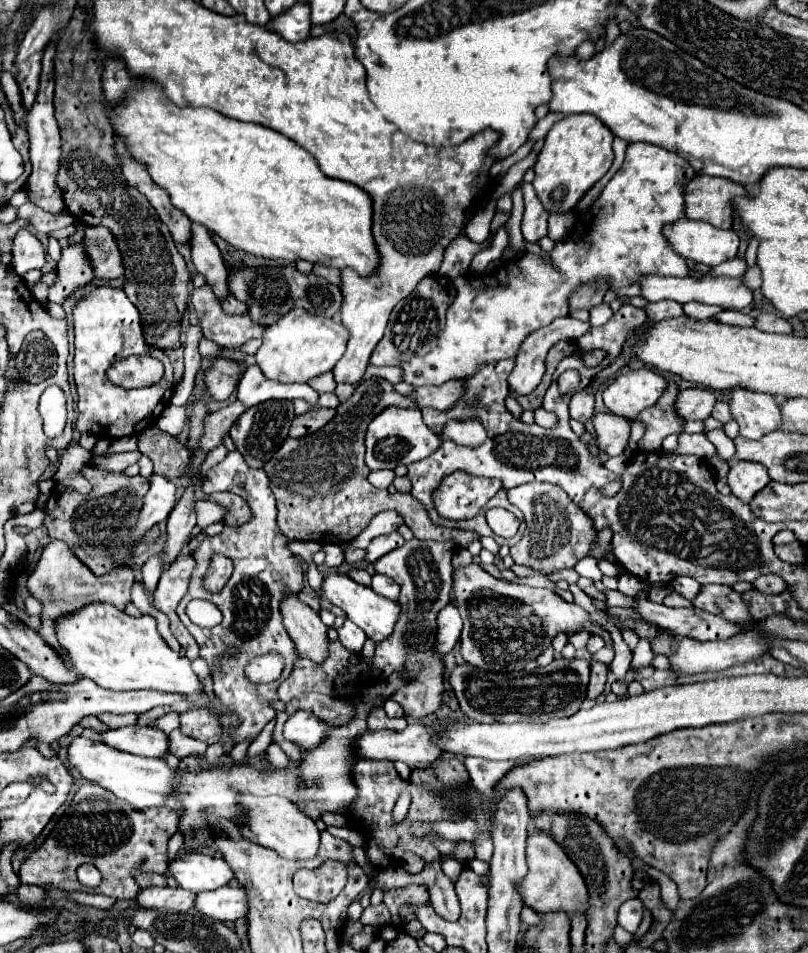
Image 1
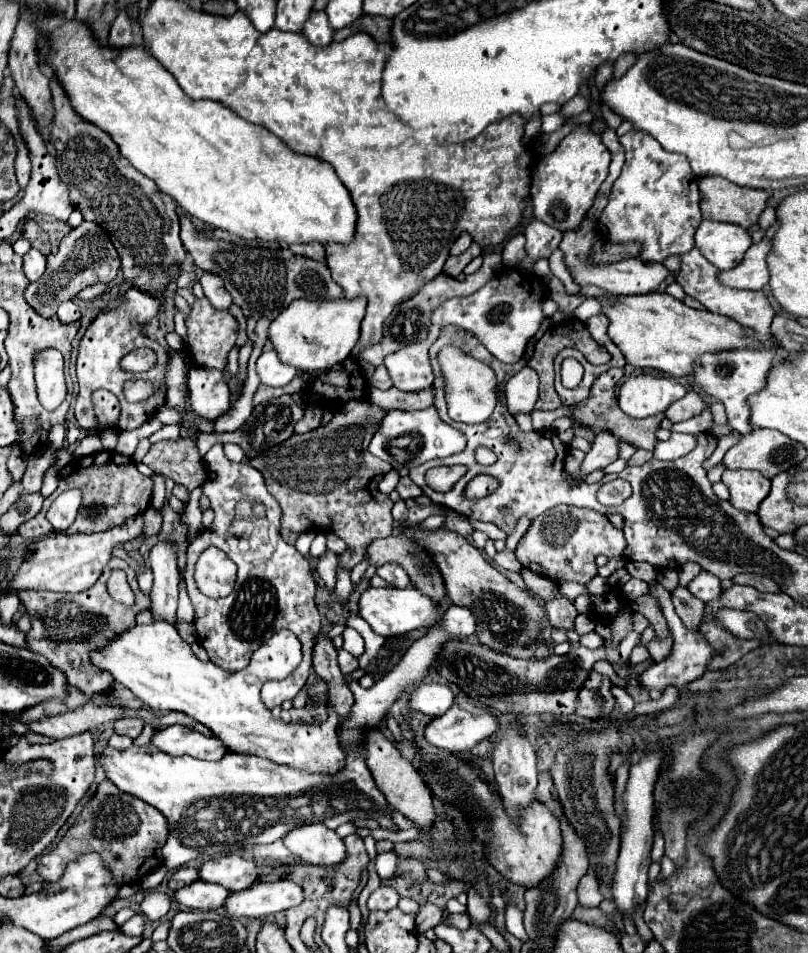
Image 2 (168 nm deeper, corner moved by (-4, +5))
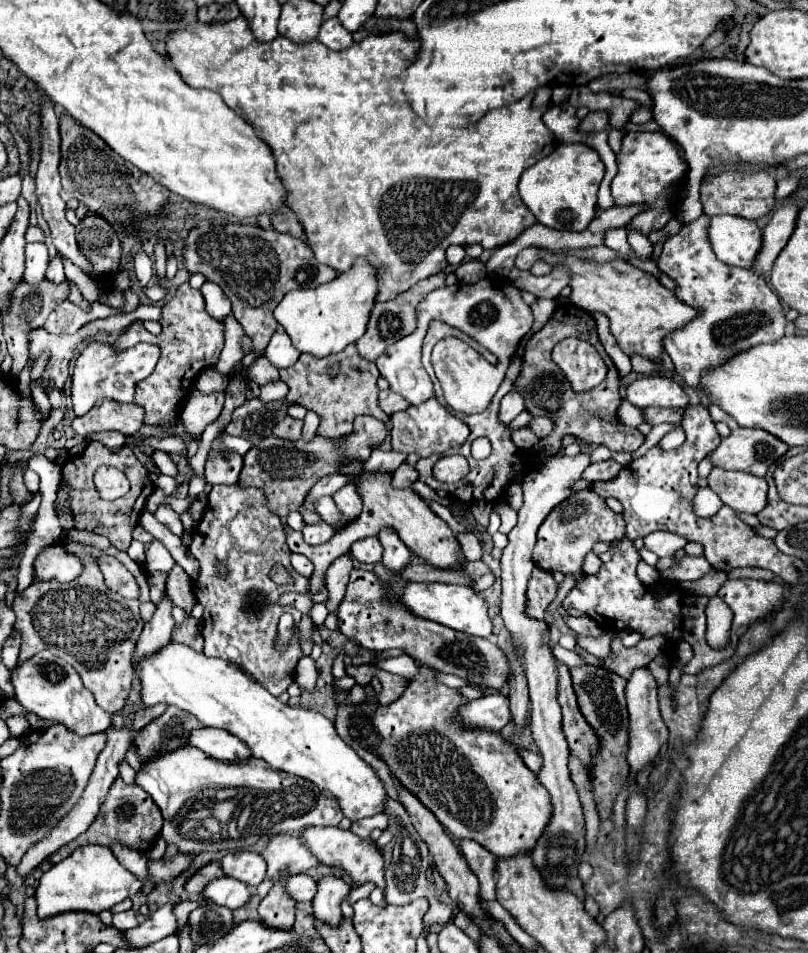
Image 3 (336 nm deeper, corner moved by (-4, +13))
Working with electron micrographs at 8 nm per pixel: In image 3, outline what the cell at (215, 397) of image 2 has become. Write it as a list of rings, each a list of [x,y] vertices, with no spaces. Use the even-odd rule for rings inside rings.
[[[193,388],[191,396],[187,398],[183,412],[181,412],[181,422],[191,440],[197,440],[203,434],[203,430],[219,418],[219,414],[223,410],[223,400],[225,400],[223,392],[205,396],[197,388]]]

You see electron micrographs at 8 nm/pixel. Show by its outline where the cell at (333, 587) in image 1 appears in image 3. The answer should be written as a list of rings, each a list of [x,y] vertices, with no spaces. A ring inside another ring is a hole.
[[[411,582],[401,594],[401,602],[417,616],[439,622],[443,626],[449,626],[453,630],[471,634],[471,636],[481,636],[489,638],[493,632],[493,622],[487,614],[487,602],[467,586],[453,586],[453,584],[419,584]]]

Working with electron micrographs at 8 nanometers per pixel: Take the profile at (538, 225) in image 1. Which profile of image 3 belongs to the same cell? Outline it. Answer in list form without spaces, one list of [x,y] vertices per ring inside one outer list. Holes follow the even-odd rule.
[[[529,246],[525,250],[521,250],[515,258],[515,268],[519,270],[529,270],[533,262],[537,262],[537,254],[539,254],[539,248],[537,246]]]

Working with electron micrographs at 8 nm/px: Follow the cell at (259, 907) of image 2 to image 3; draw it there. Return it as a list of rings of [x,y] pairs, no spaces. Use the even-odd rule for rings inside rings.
[[[295,874],[287,878],[287,890],[297,902],[311,902],[317,892],[317,882],[307,874]]]

